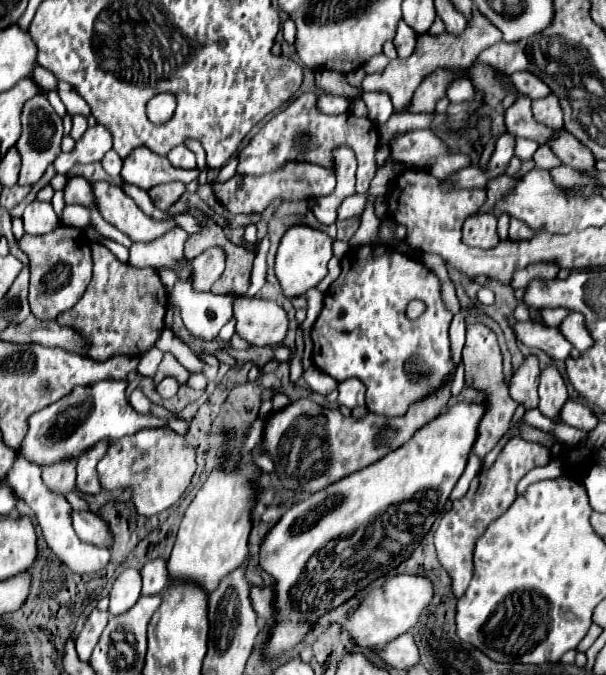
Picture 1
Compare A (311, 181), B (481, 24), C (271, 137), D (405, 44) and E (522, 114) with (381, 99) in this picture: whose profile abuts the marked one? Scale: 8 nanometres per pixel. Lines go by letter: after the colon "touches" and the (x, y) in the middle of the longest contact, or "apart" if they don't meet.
A: apart
B: touches (385, 93)
C: touches (372, 122)
D: apart
E: apart

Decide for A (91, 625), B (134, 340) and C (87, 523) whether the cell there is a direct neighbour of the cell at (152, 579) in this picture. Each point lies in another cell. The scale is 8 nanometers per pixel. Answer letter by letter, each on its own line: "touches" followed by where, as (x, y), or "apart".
A: apart
B: apart
C: apart

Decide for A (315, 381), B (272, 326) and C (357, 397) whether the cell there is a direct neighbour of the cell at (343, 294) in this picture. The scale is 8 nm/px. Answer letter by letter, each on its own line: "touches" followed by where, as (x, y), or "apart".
A: touches (325, 373)
B: apart
C: touches (360, 382)

